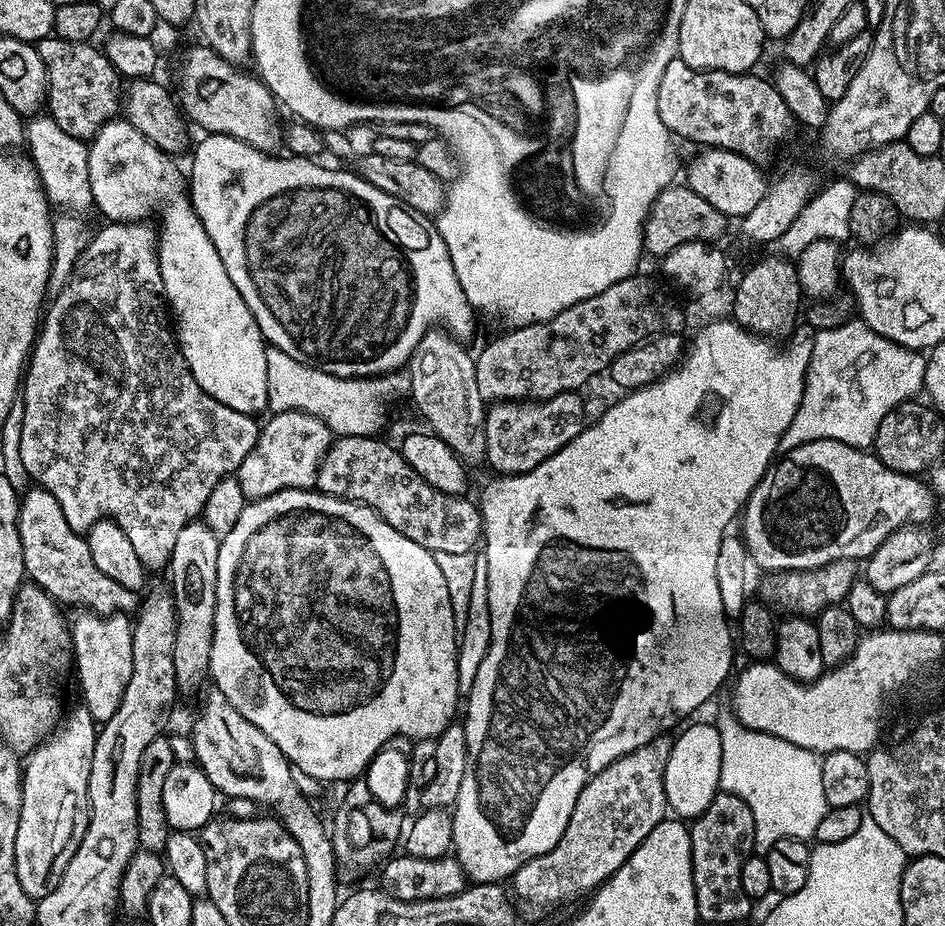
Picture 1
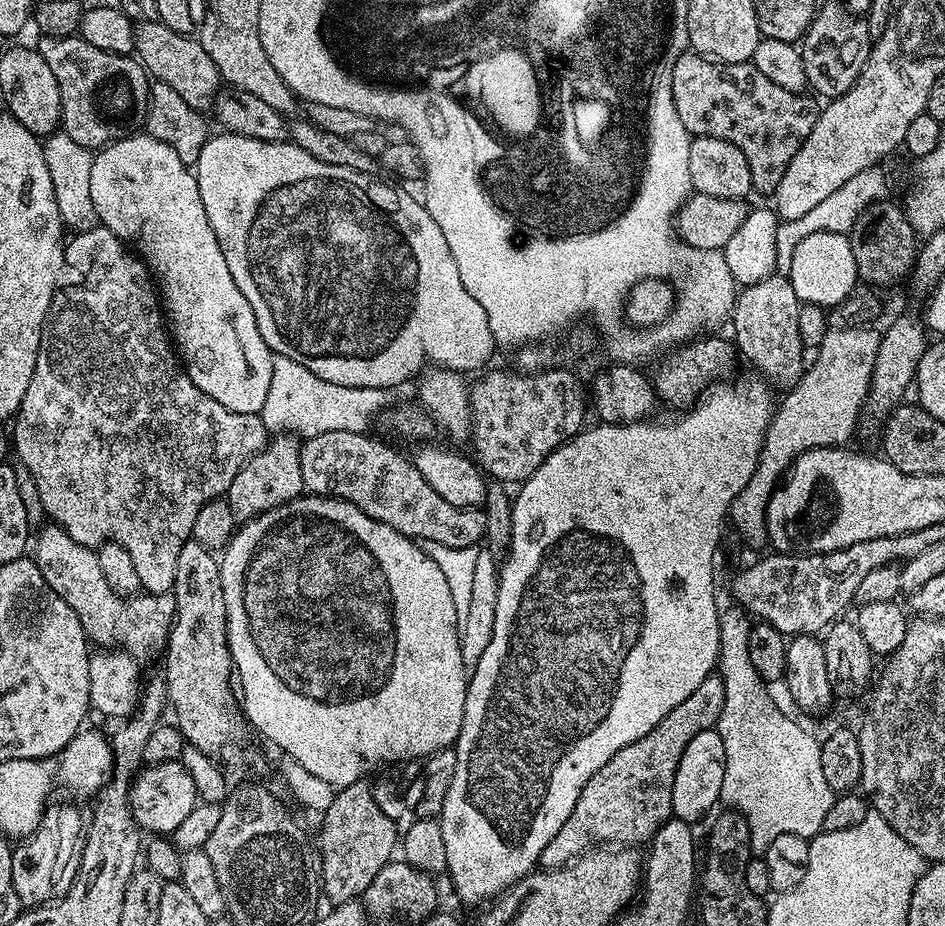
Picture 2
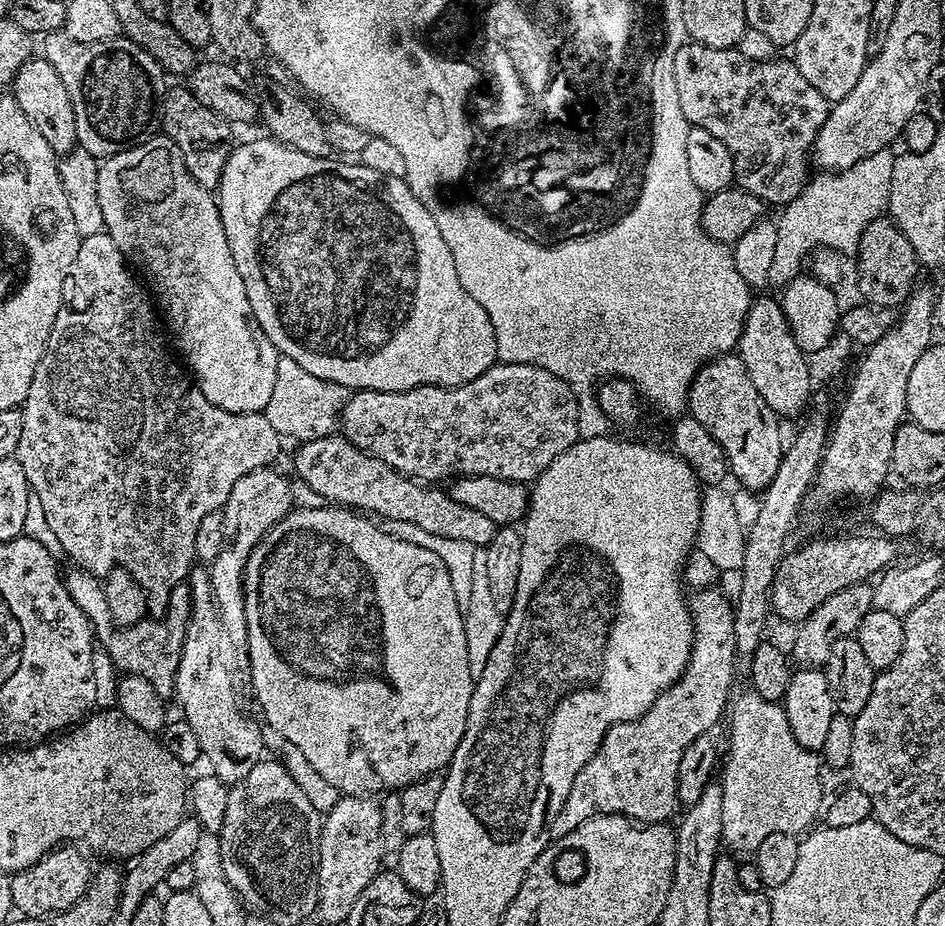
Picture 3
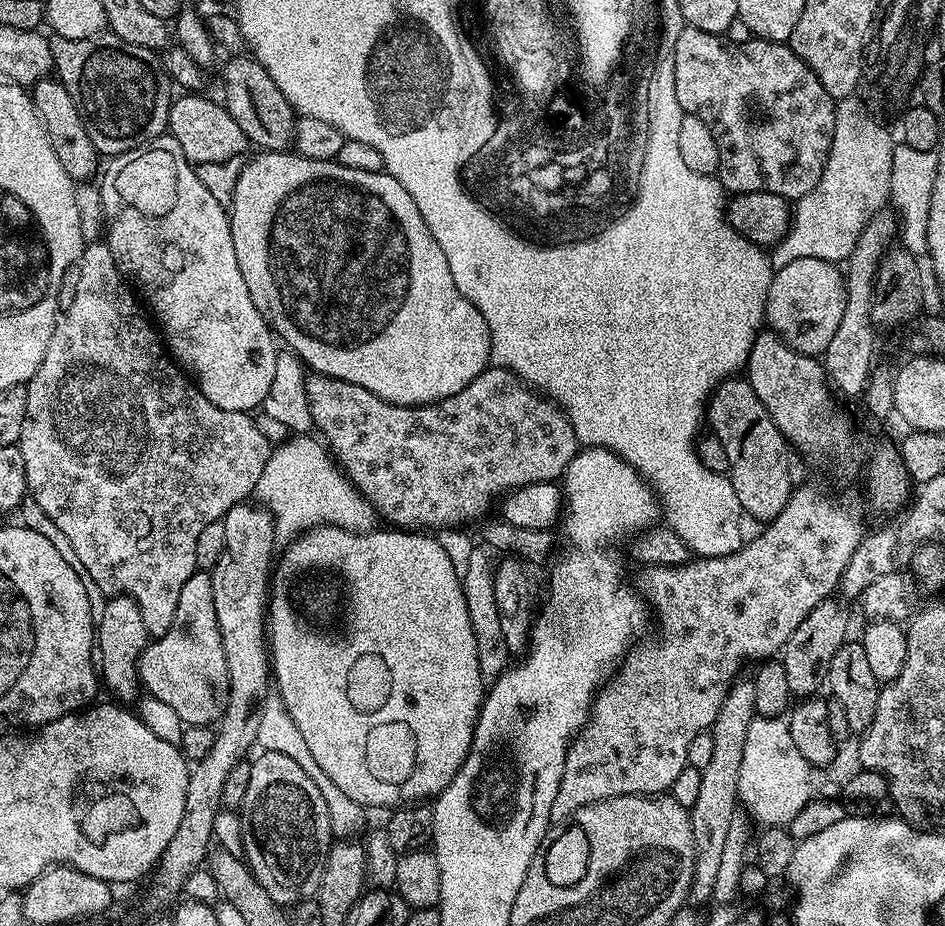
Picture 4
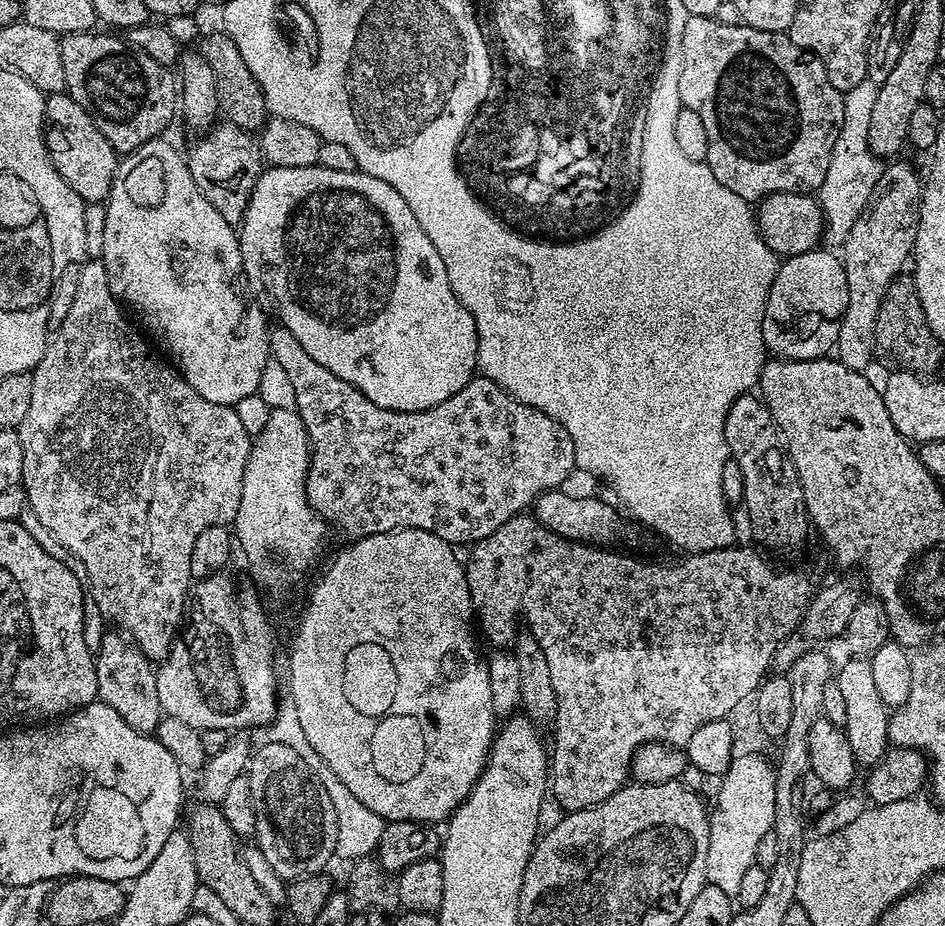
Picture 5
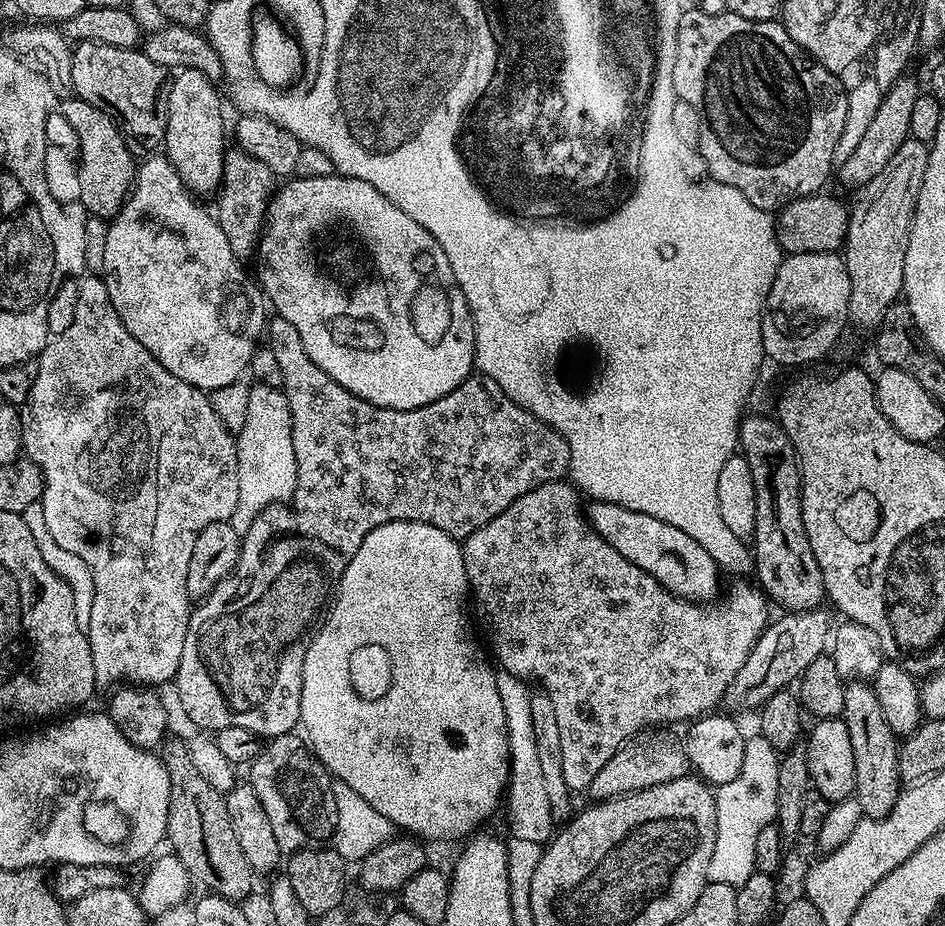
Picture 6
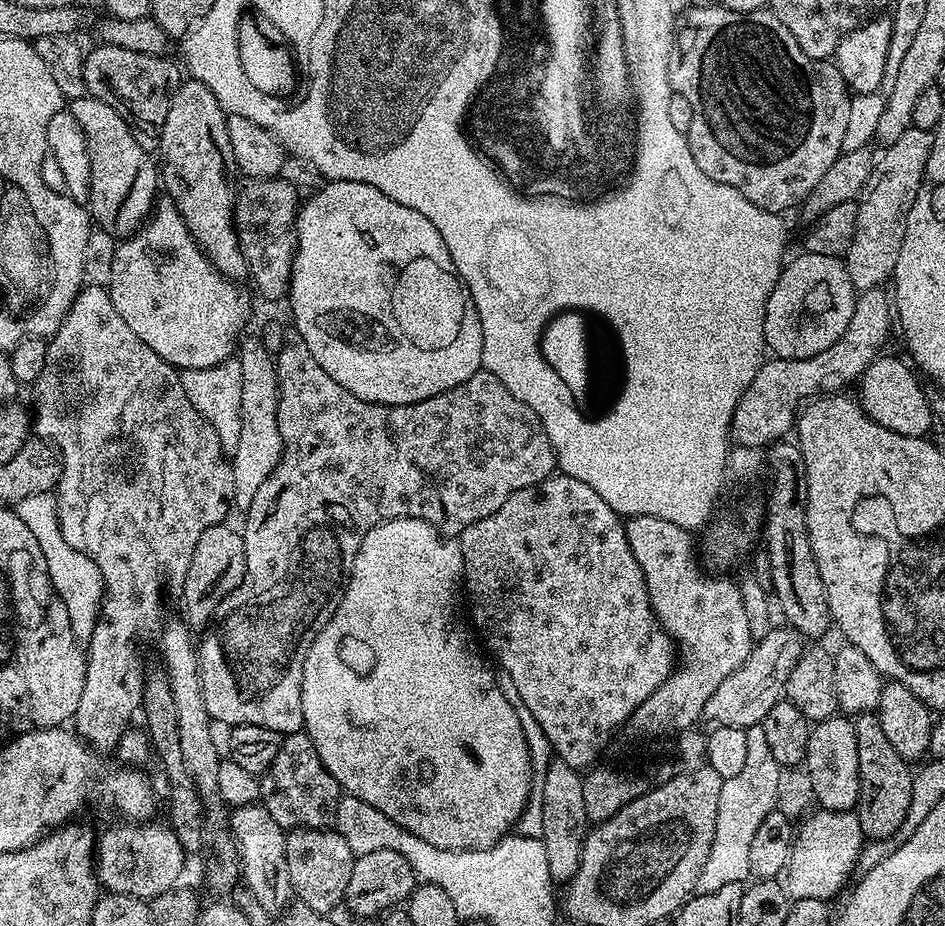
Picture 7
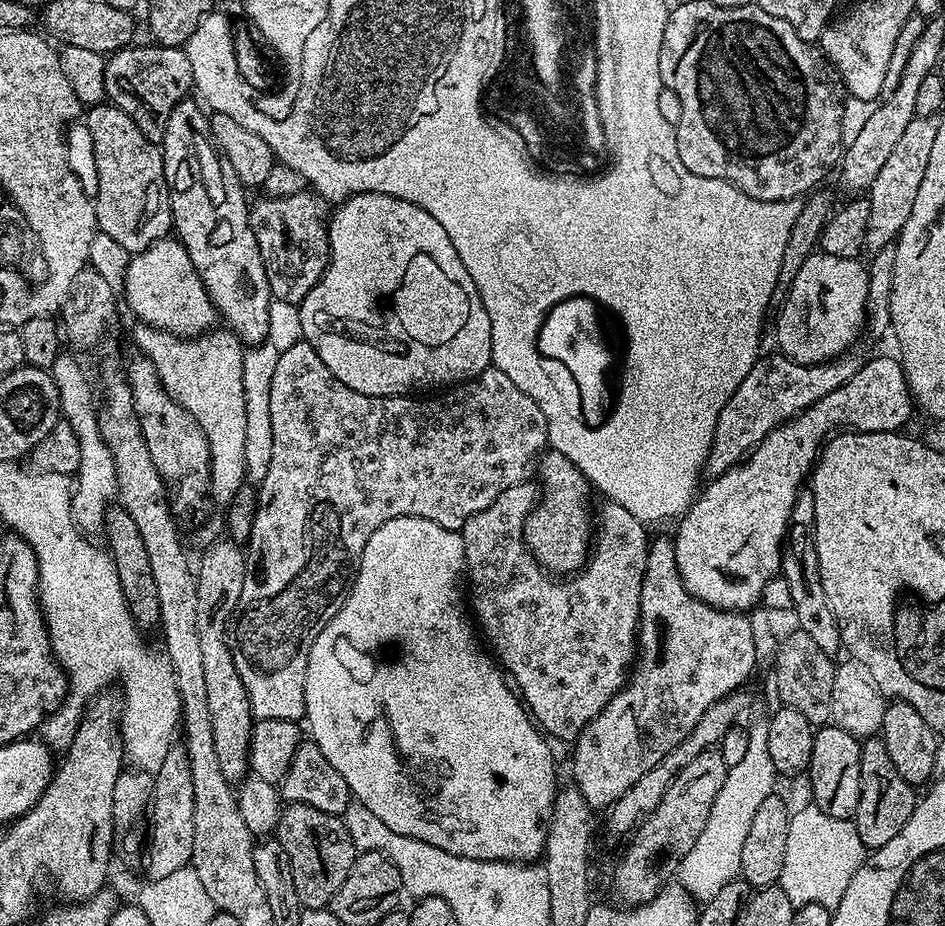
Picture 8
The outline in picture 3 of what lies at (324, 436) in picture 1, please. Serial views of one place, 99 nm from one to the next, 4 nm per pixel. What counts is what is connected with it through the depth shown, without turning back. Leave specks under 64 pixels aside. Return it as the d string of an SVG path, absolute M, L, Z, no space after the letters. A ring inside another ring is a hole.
M272 466L259 468L246 474L246 478L238 478L234 490L230 490L230 498L226 498L222 509L222 551L218 553L218 558L210 561L210 571L216 609L220 612L220 621L224 623L228 640L233 646L244 646L248 642L244 571L250 554L256 549L256 543L294 507L293 481L287 480L282 473L275 472L276 470Z

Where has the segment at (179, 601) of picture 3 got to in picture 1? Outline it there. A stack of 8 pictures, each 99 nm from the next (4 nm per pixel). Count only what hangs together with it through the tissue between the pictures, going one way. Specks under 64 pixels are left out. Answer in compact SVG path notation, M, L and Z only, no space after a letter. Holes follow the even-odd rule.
M32 486L23 493L18 514L18 534L27 579L61 605L77 604L77 609L101 616L132 614L139 609L142 600L137 593L126 590L126 586L118 586L114 578L106 578L106 574L94 566L87 539L81 533L70 530L70 522L66 522L66 514L62 514L58 498L54 498L54 494L45 488Z

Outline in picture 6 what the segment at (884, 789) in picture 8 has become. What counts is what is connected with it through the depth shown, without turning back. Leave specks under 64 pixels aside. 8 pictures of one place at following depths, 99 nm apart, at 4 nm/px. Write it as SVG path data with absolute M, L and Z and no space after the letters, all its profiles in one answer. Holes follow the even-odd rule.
M862 680L845 683L842 718L846 722L846 730L850 730L850 746L854 746L854 798L858 806L862 806L865 817L882 819L893 810L902 789L898 770L900 749L897 736L892 733L882 714L882 706L878 706L871 683Z

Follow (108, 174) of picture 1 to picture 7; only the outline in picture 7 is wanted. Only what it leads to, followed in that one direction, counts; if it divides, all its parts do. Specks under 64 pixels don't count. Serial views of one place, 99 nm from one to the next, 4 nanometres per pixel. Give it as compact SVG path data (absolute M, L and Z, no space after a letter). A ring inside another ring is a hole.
M164 198L153 207L152 215L131 236L121 239L114 254L114 274L110 274L107 287L114 310L122 322L177 370L202 370L213 368L229 359L237 351L245 335L244 327L252 316L252 300L248 292L235 280L229 280L208 260L190 234L182 214L172 201Z

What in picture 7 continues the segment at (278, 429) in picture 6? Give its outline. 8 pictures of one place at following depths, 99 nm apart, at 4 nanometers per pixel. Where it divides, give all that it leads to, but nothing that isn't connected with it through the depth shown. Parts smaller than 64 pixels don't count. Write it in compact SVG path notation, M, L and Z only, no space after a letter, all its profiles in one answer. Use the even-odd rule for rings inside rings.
M241 339L238 345L238 359L242 370L242 438L230 453L234 474L234 504L237 509L246 510L258 494L258 486L270 478L278 466L282 454L282 434L278 434L278 374L274 354L266 350L263 339Z

